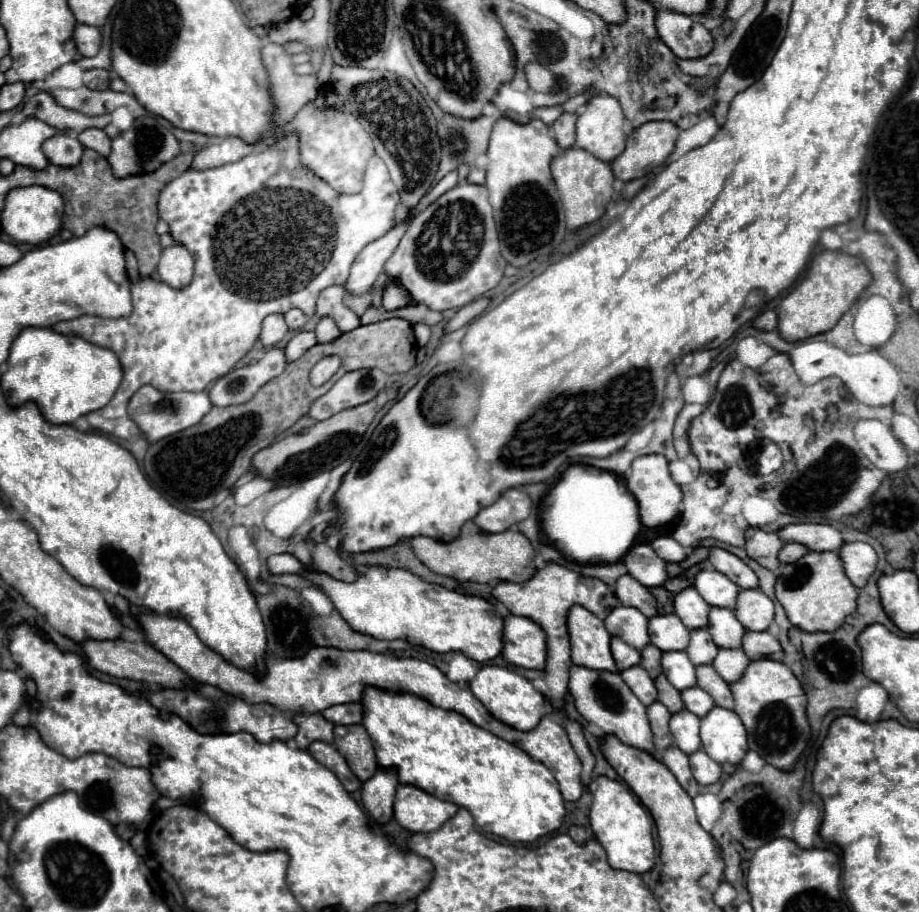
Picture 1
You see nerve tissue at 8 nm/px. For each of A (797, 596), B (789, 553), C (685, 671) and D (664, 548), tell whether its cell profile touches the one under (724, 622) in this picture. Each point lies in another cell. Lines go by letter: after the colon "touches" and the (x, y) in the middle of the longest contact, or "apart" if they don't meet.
A: apart
B: apart
C: apart
D: apart

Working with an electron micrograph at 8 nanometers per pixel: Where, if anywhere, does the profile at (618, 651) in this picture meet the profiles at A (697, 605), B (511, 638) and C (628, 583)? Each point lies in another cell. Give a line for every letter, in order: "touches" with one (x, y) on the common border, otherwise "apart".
A: apart
B: apart
C: apart

